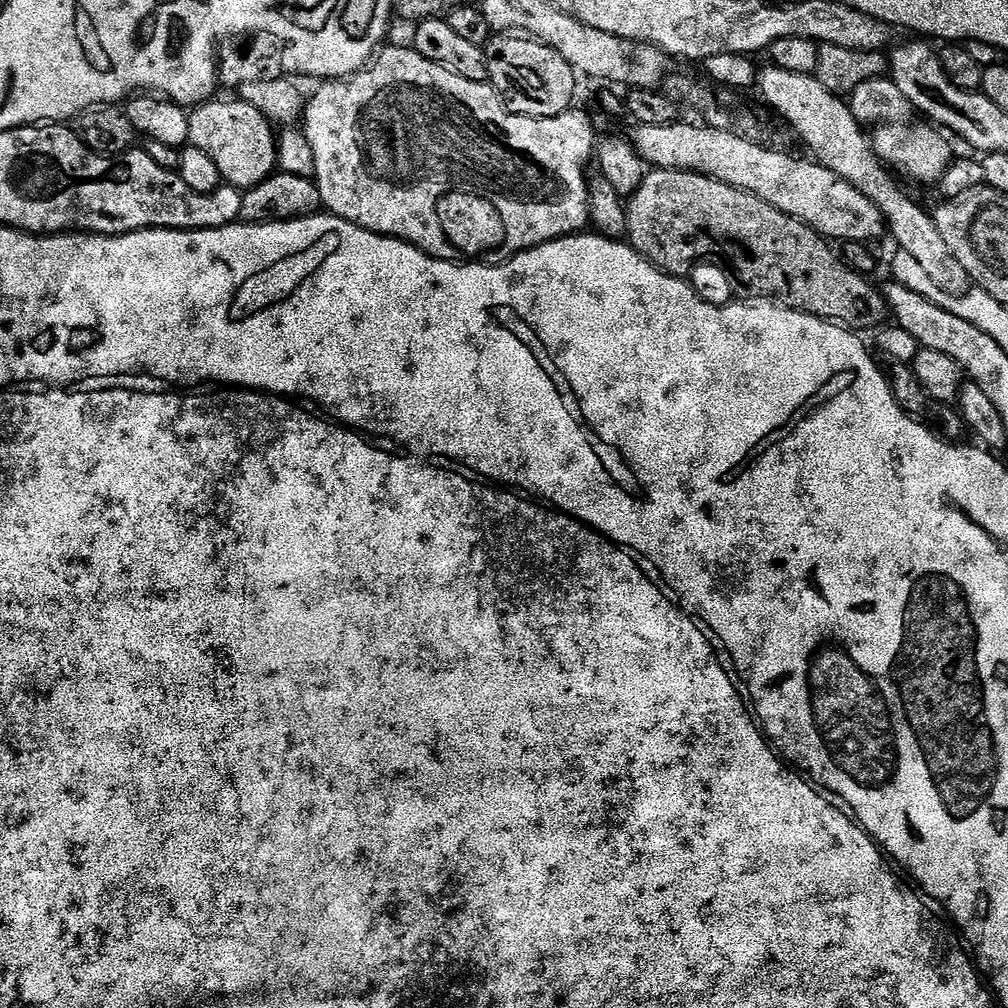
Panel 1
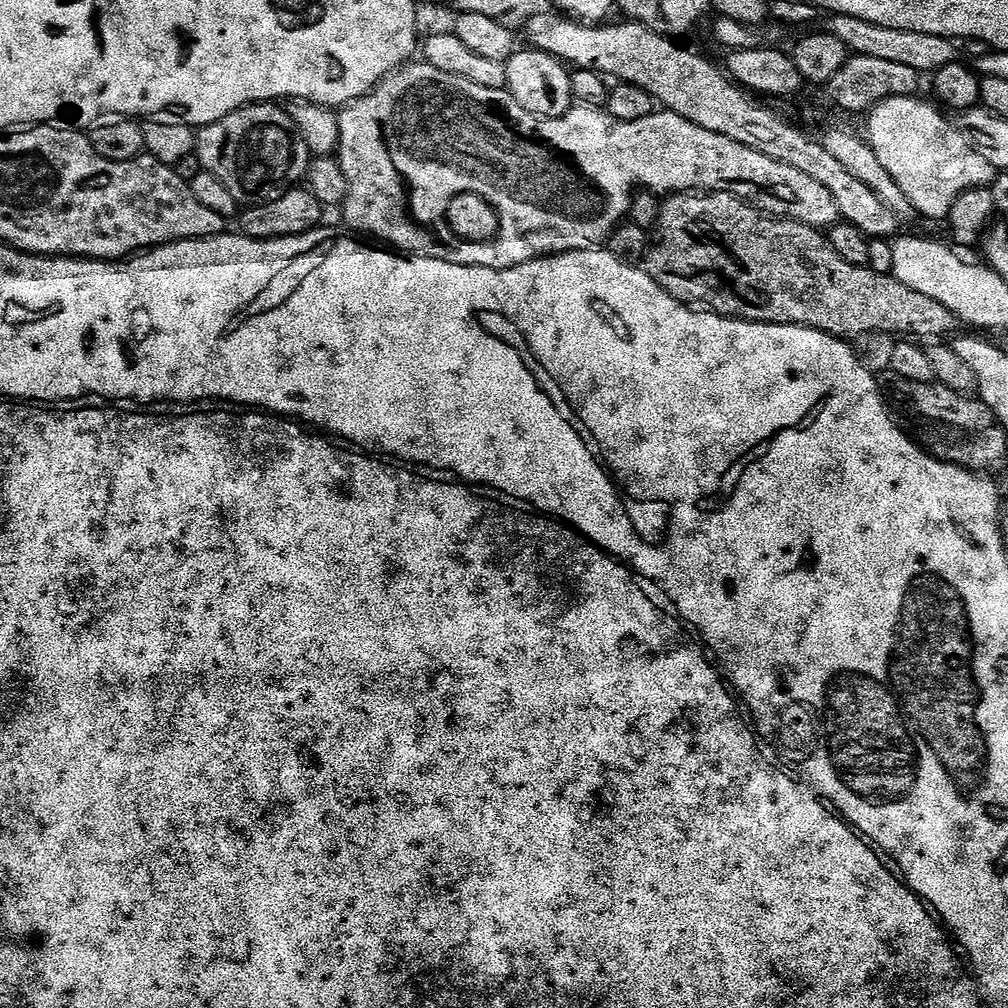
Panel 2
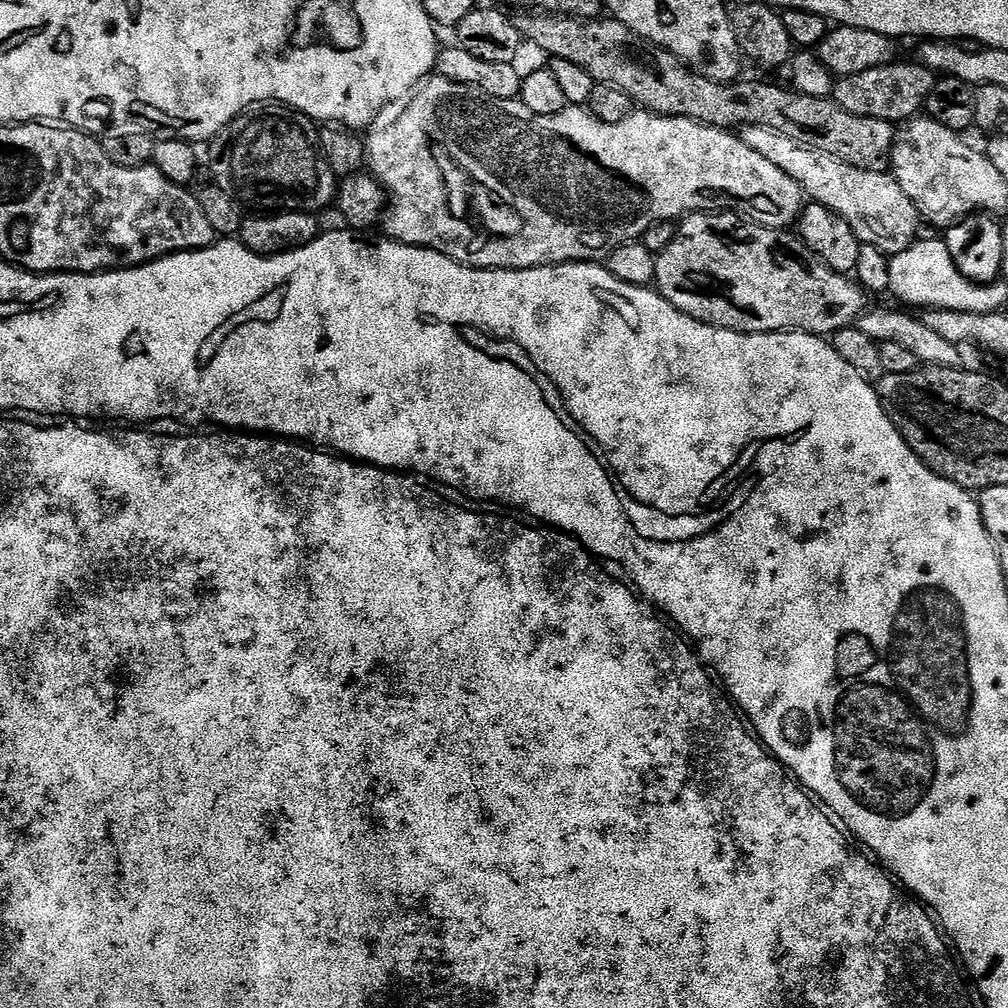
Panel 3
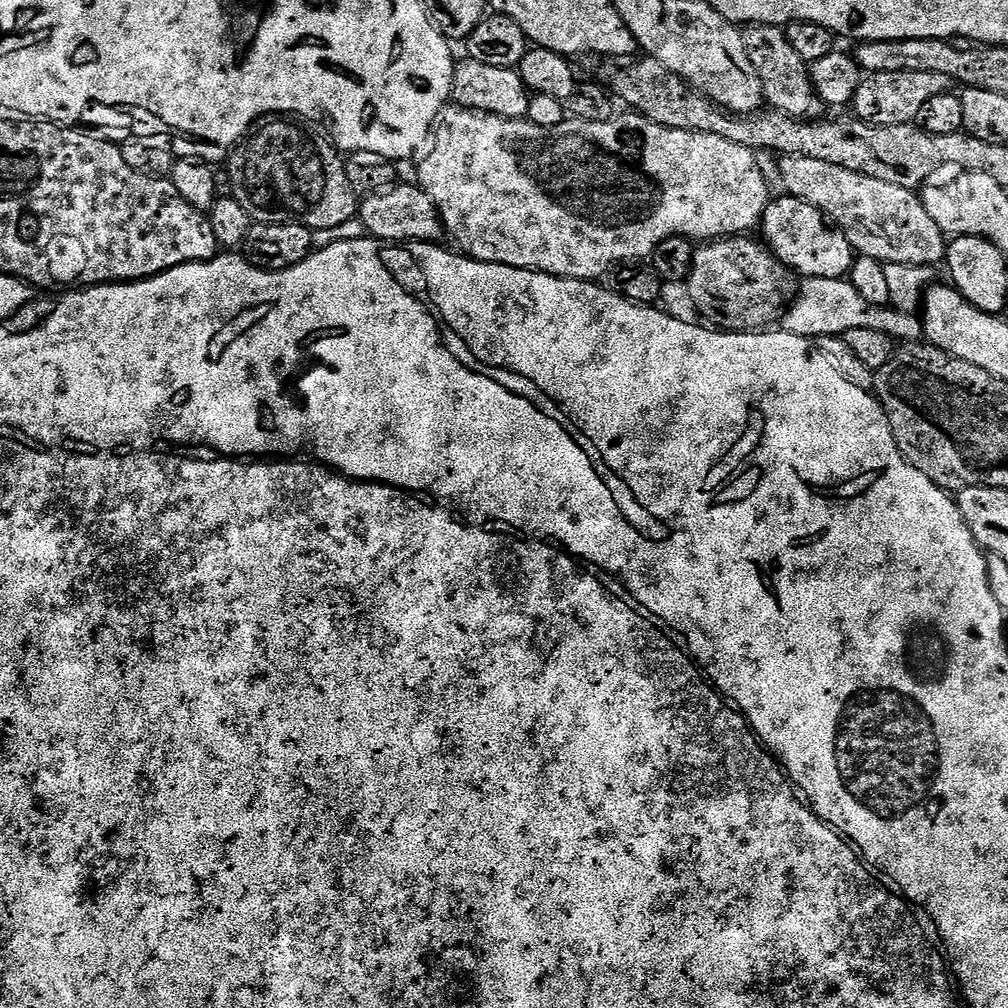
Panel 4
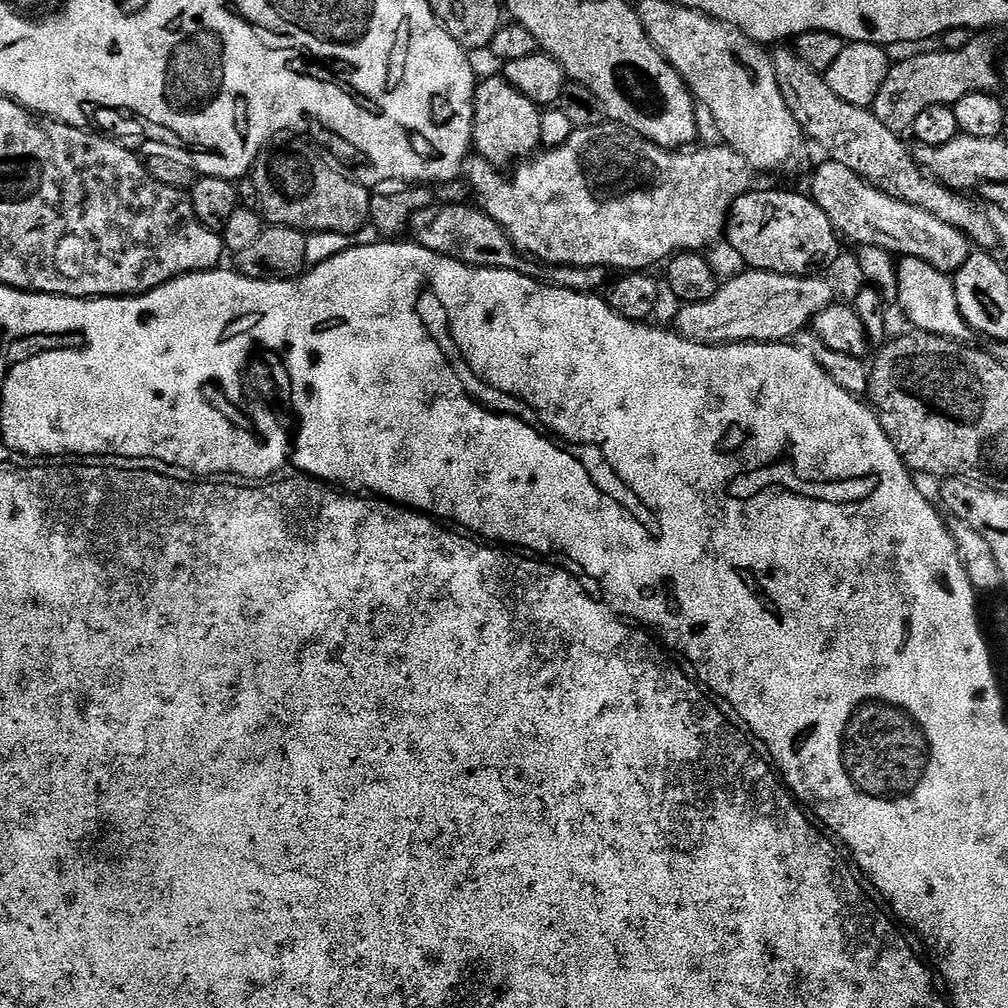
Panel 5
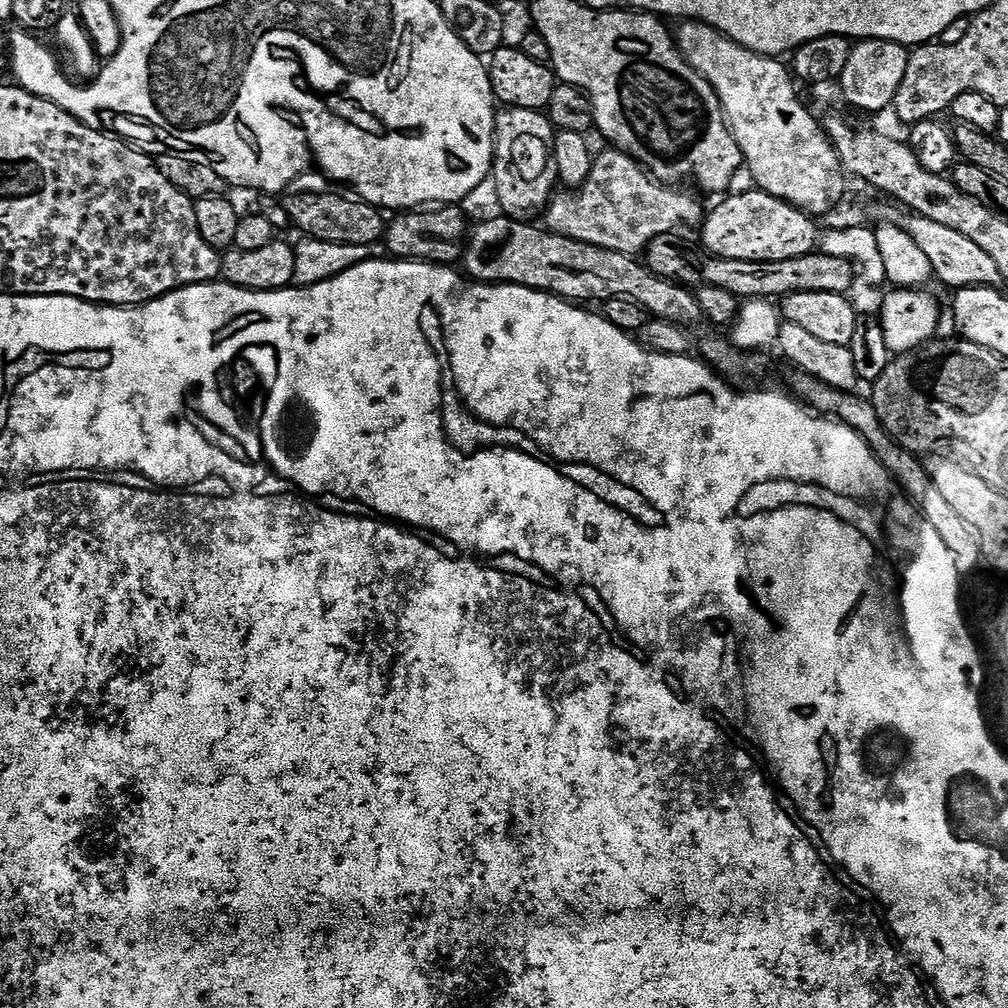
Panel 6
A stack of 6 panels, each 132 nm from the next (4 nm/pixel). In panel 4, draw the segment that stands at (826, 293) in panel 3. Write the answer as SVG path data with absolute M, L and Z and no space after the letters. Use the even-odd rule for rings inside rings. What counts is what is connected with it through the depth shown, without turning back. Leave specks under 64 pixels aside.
M743 235L704 242L692 254L688 296L700 311L701 321L725 332L755 332L775 325L798 291L792 269L781 264L759 239L748 239L752 238Z

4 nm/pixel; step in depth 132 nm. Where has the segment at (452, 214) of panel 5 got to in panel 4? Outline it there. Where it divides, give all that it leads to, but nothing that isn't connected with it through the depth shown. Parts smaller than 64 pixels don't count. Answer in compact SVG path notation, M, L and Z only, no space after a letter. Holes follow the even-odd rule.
M396 182L383 191L363 197L358 204L358 217L365 224L365 230L371 239L389 244L436 242L446 232L444 223L440 220L440 212L433 206L430 194L426 194L416 182Z

